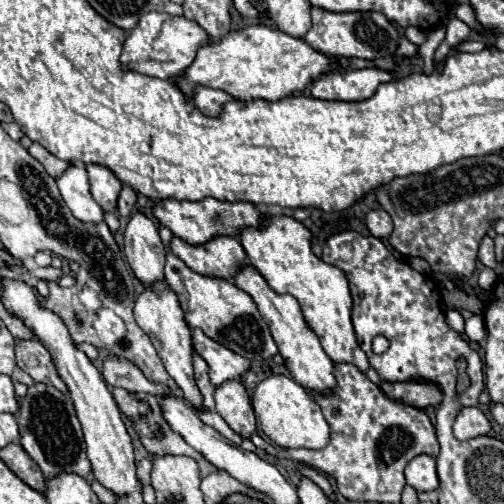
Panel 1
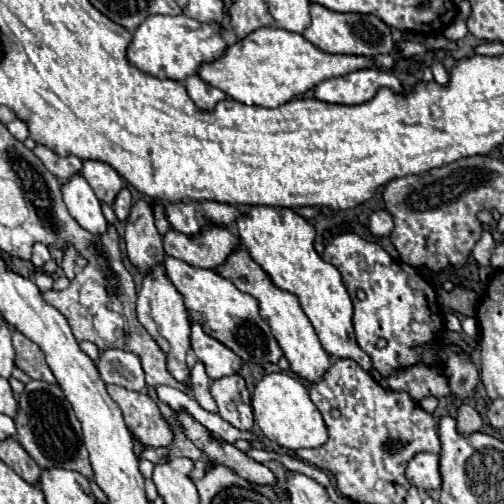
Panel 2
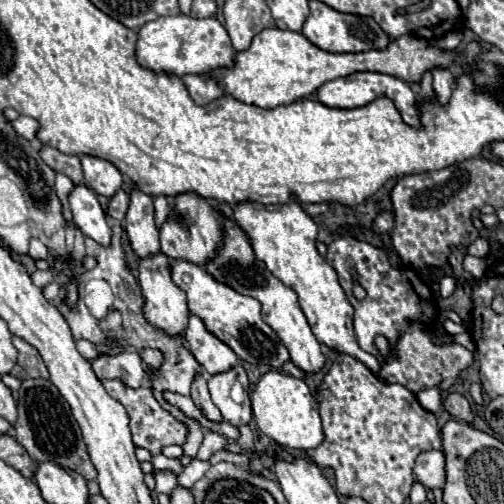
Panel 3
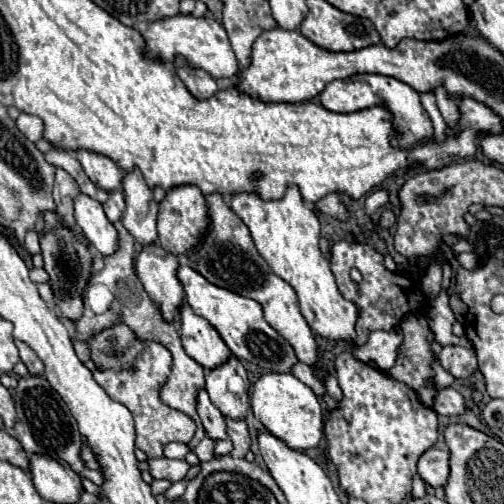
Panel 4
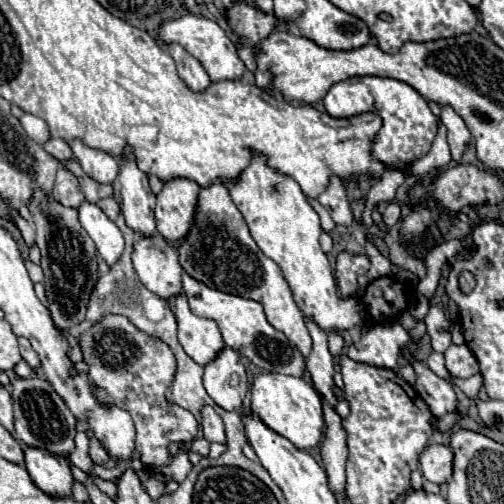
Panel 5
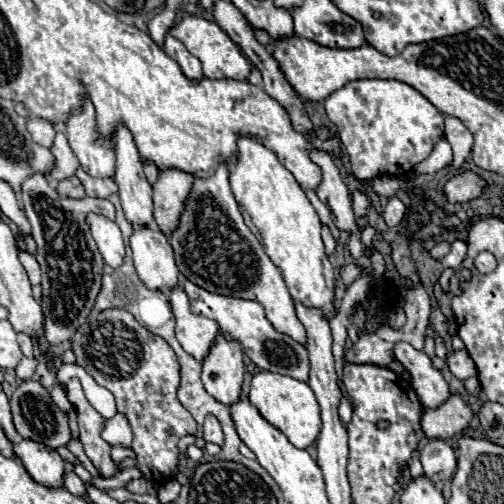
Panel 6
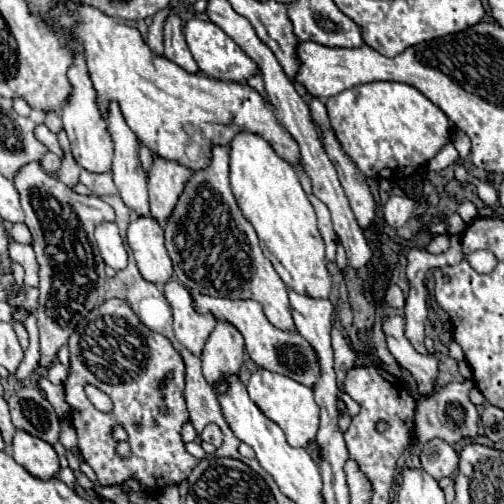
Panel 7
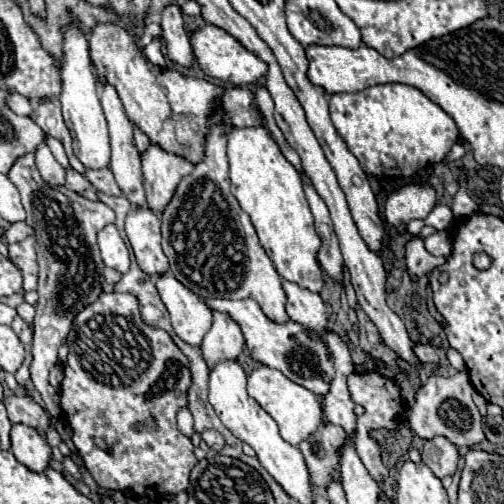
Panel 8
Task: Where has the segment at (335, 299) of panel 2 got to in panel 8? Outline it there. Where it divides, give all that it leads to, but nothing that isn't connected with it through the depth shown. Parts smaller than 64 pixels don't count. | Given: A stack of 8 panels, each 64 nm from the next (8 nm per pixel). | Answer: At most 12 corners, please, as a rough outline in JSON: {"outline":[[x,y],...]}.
{"outline":[[264,126],[228,130],[232,194],[284,280],[320,292],[298,170]]}

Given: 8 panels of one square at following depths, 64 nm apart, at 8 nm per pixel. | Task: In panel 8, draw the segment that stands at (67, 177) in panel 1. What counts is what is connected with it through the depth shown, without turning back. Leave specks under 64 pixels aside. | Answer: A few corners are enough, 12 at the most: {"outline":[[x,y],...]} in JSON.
{"outline":[[114,224],[98,232],[106,266],[130,270],[128,248]]}

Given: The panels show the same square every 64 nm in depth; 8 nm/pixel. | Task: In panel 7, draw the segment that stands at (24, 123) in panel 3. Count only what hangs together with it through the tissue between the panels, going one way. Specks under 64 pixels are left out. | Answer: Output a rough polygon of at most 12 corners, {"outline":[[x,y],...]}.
{"outline":[[44,124],[36,126],[36,138],[48,150],[64,158],[56,134]]}

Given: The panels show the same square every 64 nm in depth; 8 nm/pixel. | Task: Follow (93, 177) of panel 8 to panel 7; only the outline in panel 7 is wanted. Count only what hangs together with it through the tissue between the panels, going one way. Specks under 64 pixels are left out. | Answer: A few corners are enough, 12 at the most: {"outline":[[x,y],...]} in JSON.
{"outline":[[82,170],[80,182],[94,196],[118,194],[110,172]]}

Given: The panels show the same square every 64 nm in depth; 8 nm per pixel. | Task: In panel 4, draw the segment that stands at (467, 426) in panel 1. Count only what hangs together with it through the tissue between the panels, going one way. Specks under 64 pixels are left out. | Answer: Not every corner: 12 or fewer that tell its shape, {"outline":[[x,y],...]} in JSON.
{"outline":[[454,388],[436,390],[432,408],[442,416],[464,412],[464,398]]}

